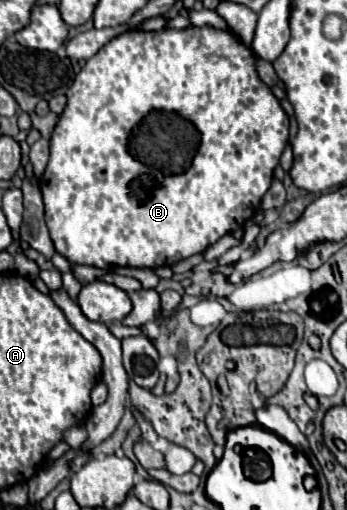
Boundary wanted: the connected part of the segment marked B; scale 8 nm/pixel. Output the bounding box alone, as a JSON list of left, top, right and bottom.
[38,26,288,268]

